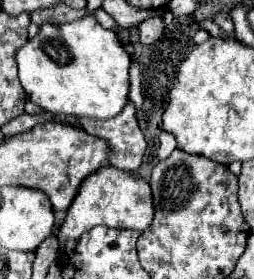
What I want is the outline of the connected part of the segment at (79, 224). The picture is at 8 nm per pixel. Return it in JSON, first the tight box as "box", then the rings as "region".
{"box":[57,165,155,263],"region":[[[111,165],[101,167],[97,173],[89,175],[83,183],[81,189],[71,203],[71,209],[67,211],[67,217],[59,229],[59,247],[65,251],[59,251],[61,255],[57,257],[61,263],[67,261],[71,255],[71,249],[77,245],[79,237],[87,233],[87,229],[93,229],[95,225],[105,225],[105,227],[115,227],[115,229],[137,229],[145,231],[149,229],[153,221],[155,209],[153,209],[153,195],[151,187],[145,179],[141,179],[137,173],[127,173],[121,169],[115,169]]]}

